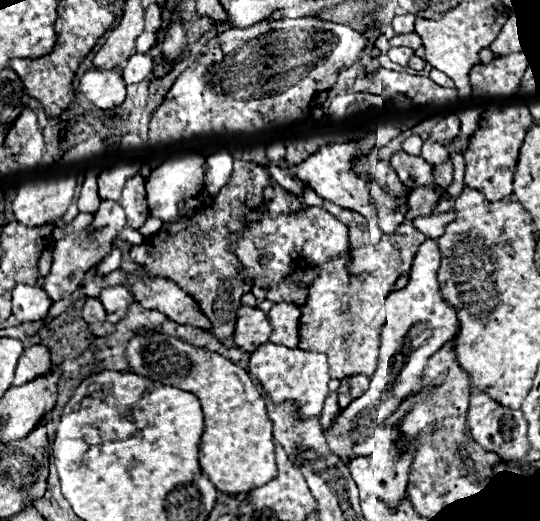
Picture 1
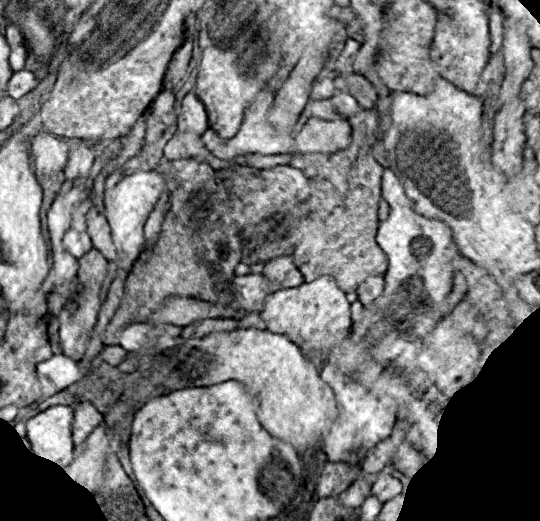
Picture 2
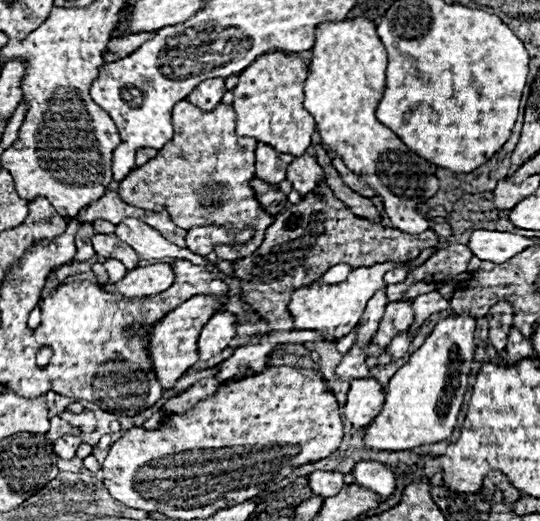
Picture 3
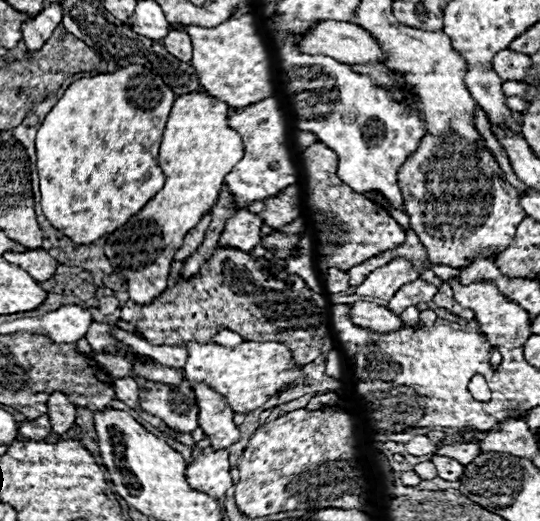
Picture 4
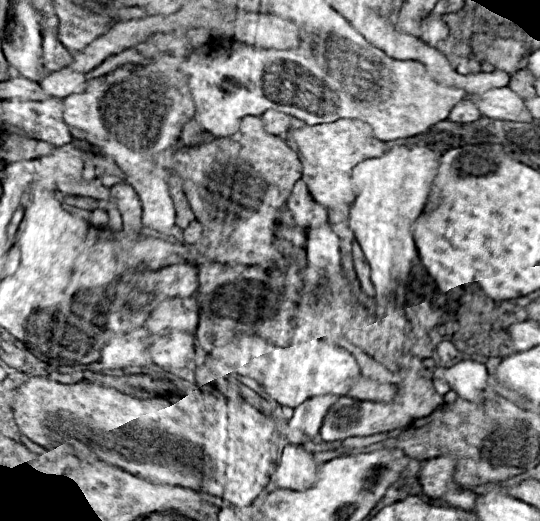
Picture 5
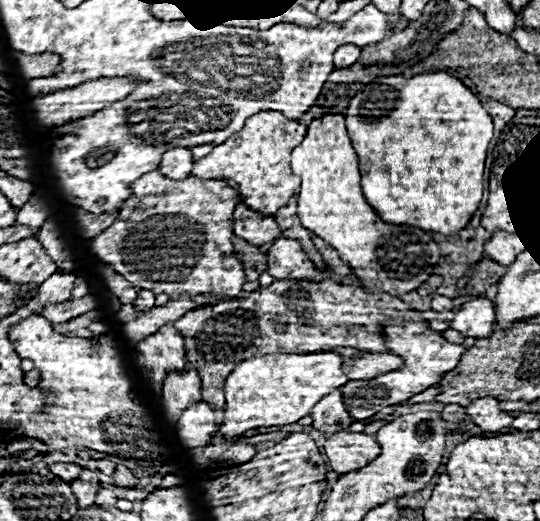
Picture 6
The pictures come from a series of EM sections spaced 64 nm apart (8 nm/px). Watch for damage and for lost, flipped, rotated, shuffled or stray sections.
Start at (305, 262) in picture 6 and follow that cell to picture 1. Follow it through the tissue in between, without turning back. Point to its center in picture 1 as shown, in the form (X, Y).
(252, 328)

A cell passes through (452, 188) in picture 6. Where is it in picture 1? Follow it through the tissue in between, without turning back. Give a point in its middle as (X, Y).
(125, 455)

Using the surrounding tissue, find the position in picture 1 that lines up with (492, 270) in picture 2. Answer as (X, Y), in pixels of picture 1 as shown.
(471, 387)

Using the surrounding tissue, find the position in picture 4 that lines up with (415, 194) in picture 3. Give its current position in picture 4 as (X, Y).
(133, 261)

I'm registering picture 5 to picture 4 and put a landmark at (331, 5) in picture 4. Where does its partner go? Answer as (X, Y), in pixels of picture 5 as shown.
(301, 6)

